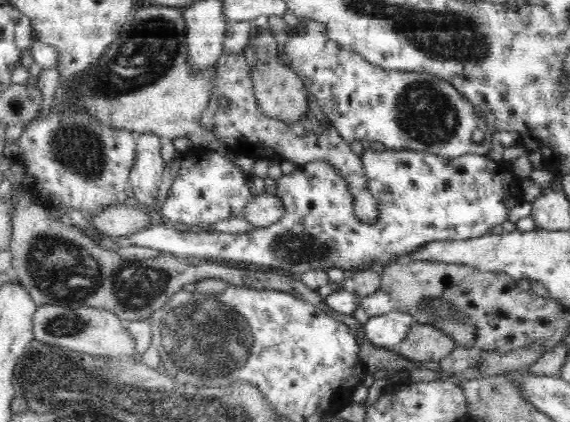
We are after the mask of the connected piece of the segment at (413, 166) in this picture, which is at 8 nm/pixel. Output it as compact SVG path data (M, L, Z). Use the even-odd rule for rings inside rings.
M382 147L364 150L361 154L363 169L369 192L378 204L377 224L366 224L356 218L353 212L353 197L347 182L329 162L317 160L304 163L290 174L276 180L276 196L283 203L283 218L267 227L259 227L245 234L225 234L225 232L177 231L168 225L150 224L145 230L126 237L113 237L101 231L84 231L93 242L106 248L116 249L123 246L147 246L153 250L171 253L178 258L188 256L201 257L204 260L219 260L233 266L235 262L251 262L257 266L267 266L272 270L285 270L299 277L309 270L329 270L340 268L349 271L351 268L363 271L371 264L387 264L393 258L409 256L423 248L429 242L437 240L469 240L487 235L489 230L508 220L513 206L526 202L523 199L521 184L523 179L515 175L511 161L503 161L498 166L494 160L485 155L466 155L453 159L445 159L430 153L413 150L388 150Z

